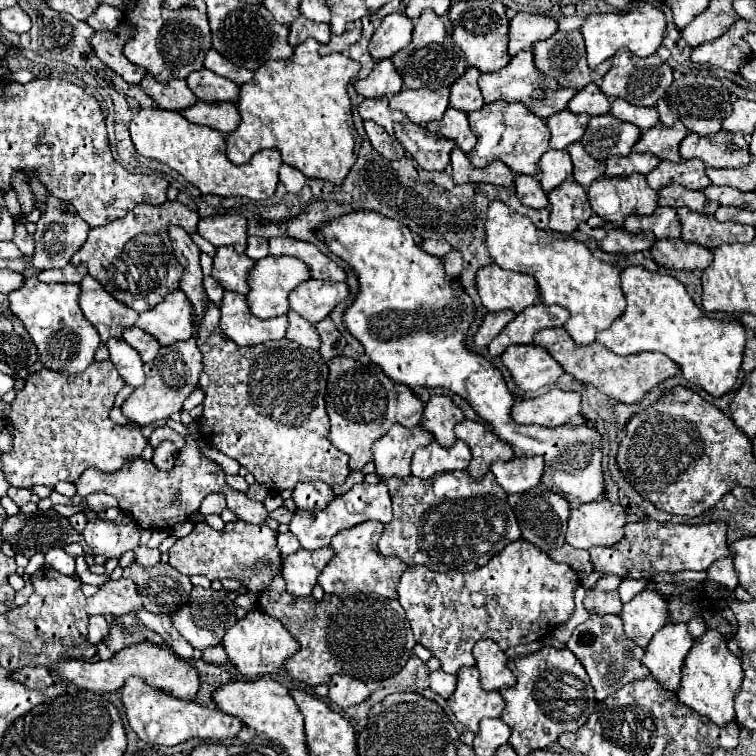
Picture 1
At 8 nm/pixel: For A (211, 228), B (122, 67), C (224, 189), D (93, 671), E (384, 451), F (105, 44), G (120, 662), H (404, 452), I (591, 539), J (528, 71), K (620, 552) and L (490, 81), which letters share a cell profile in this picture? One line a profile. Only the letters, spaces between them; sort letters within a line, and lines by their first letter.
A
B F
C
D G
E H
I
J L
K

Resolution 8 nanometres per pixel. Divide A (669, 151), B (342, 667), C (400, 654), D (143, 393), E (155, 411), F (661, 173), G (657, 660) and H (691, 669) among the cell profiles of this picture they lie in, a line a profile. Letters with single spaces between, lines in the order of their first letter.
A
B C
D E
F
G
H

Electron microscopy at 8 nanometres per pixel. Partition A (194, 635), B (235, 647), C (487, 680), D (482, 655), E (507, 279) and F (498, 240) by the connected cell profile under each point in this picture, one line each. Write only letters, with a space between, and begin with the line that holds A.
A
B
C D
E
F

